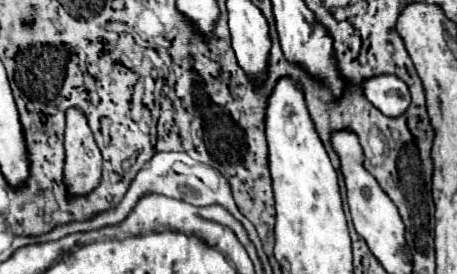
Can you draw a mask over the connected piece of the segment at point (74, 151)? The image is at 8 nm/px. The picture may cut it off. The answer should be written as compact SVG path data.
M78 109L66 111L66 165L64 185L68 197L94 191L100 185L102 155L92 137L86 117Z

